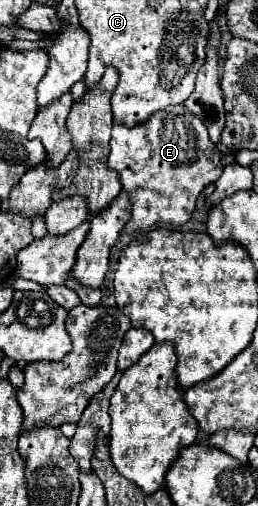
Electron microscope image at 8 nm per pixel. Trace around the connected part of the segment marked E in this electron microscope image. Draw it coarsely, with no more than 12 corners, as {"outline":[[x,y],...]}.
{"outline":[[183,105],[115,125],[125,233],[185,225],[223,173],[207,127]]}

